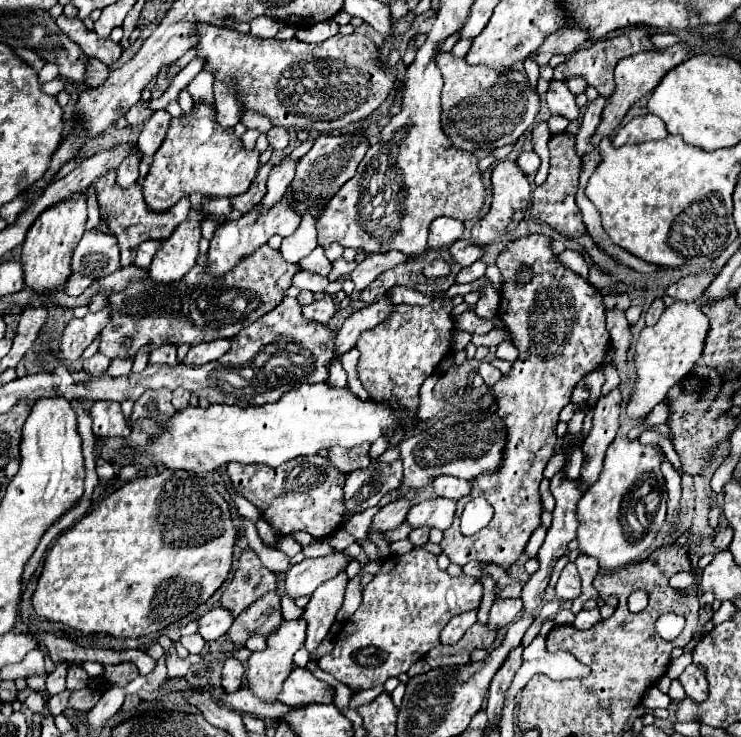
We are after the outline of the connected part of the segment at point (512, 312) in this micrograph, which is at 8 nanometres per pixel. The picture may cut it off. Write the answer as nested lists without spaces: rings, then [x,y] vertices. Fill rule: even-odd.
[[[531,234],[523,240],[533,246],[529,252],[519,252],[519,240],[515,240],[497,256],[497,268],[503,276],[497,318],[509,332],[513,346],[519,350],[519,358],[513,362],[511,372],[501,376],[501,380],[491,388],[497,400],[497,414],[507,428],[501,468],[469,480],[469,484],[473,484],[471,494],[457,502],[455,520],[443,532],[441,548],[451,562],[459,566],[479,560],[509,570],[517,562],[531,534],[541,524],[539,518],[543,508],[539,482],[543,480],[543,470],[557,446],[555,428],[559,412],[571,402],[573,388],[581,376],[589,370],[597,370],[611,348],[611,338],[605,330],[601,292],[569,268],[561,266],[549,248],[549,240],[551,238],[543,234]],[[525,264],[533,268],[533,278],[527,286],[515,288],[515,274]],[[475,496],[483,496],[495,508],[495,516],[489,526],[477,534],[463,536],[459,530],[459,516],[463,506]]]

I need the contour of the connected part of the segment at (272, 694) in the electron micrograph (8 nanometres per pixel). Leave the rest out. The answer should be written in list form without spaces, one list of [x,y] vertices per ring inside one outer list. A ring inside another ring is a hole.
[[[283,620],[279,630],[267,640],[267,650],[263,652],[253,652],[253,656],[249,658],[249,666],[247,666],[247,688],[253,692],[253,696],[257,696],[263,702],[275,702],[277,696],[281,694],[283,682],[291,672],[291,664],[293,664],[293,654],[303,646],[305,642],[305,620]]]

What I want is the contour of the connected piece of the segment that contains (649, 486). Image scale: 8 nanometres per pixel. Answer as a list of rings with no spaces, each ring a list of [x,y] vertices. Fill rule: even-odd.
[[[625,436],[615,438],[607,448],[605,464],[597,482],[581,496],[577,506],[579,552],[595,558],[599,568],[615,570],[633,564],[641,560],[655,542],[665,520],[667,502],[665,480],[659,464],[661,454],[655,446],[643,446],[637,440],[629,442]],[[627,516],[635,516],[635,526],[629,524]]]

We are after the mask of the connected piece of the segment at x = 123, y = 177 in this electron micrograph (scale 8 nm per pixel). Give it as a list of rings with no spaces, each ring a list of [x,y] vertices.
[[[127,156],[123,164],[117,168],[117,184],[121,188],[129,188],[139,180],[139,158],[137,156]]]

